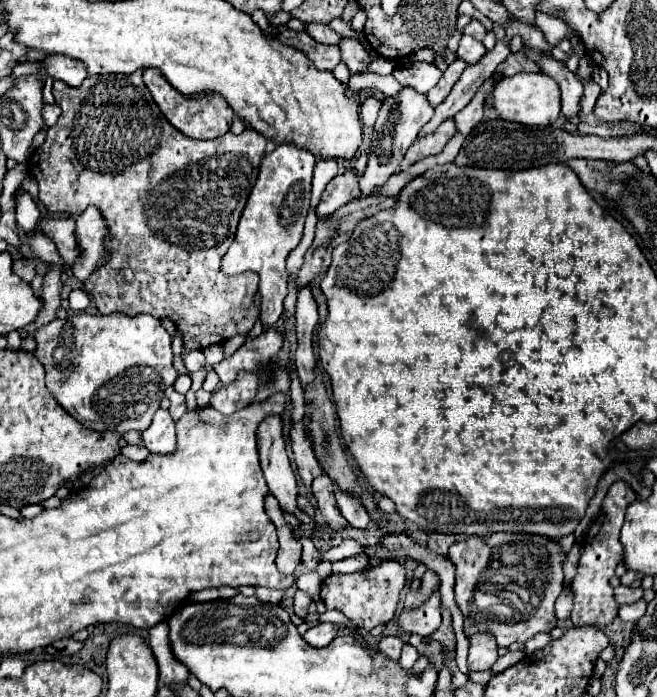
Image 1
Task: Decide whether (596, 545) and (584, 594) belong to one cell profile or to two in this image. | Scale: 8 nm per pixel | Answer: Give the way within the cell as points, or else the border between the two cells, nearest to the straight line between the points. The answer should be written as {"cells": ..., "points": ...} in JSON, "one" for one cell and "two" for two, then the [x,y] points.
{"cells":"one","points":[[604,555],[593,588]]}

